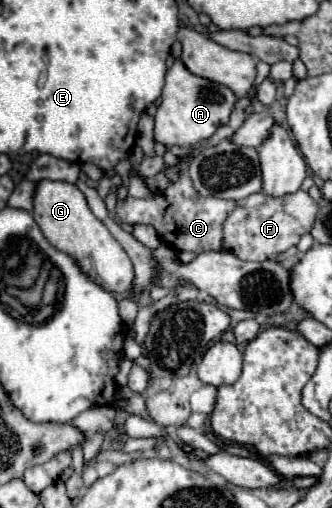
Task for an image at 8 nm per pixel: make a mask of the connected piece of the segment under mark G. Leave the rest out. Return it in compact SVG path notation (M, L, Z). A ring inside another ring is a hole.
M40 180L34 190L34 212L32 212L36 224L40 226L42 234L48 238L48 242L70 254L78 260L80 268L104 290L108 292L126 292L132 286L134 270L128 254L122 250L122 246L110 236L108 228L92 214L90 206L86 204L86 198L76 188L76 184L70 182L52 182L52 180Z

